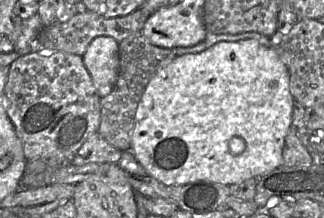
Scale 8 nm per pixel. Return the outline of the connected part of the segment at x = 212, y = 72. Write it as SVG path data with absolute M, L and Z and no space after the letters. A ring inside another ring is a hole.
M255 39L236 42L221 41L200 53L177 56L151 79L138 105L130 151L149 176L166 185L185 185L208 181L230 186L249 178L258 178L283 165L282 153L285 138L292 126L293 102L289 71L273 48L264 46ZM233 137L239 137L245 142L245 150L239 155L232 155L229 150L229 141Z

